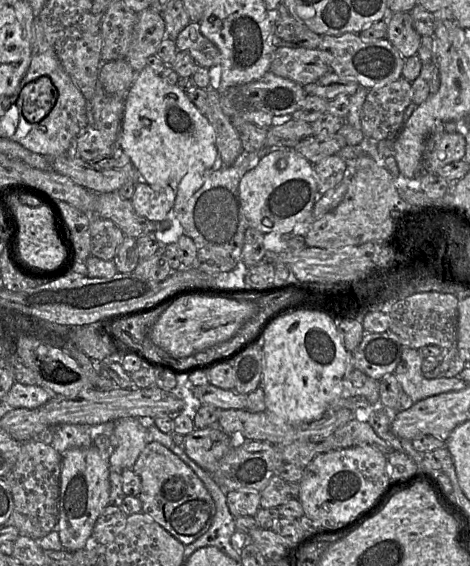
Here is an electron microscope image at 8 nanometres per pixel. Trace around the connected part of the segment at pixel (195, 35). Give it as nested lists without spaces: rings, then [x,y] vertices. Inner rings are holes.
[[[191,21],[174,41],[177,50],[188,53],[198,66],[210,68],[220,64],[219,49],[201,33],[200,22]]]

